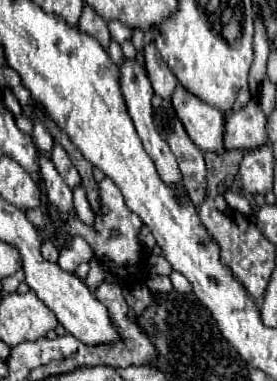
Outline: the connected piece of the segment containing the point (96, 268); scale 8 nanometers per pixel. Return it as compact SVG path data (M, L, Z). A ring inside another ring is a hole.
M93 259L89 265L91 265L91 271L89 271L85 283L87 283L87 287L93 291L99 283L103 283L103 279L105 279L105 271L103 271L103 267L101 267L101 263L99 263L97 259Z

